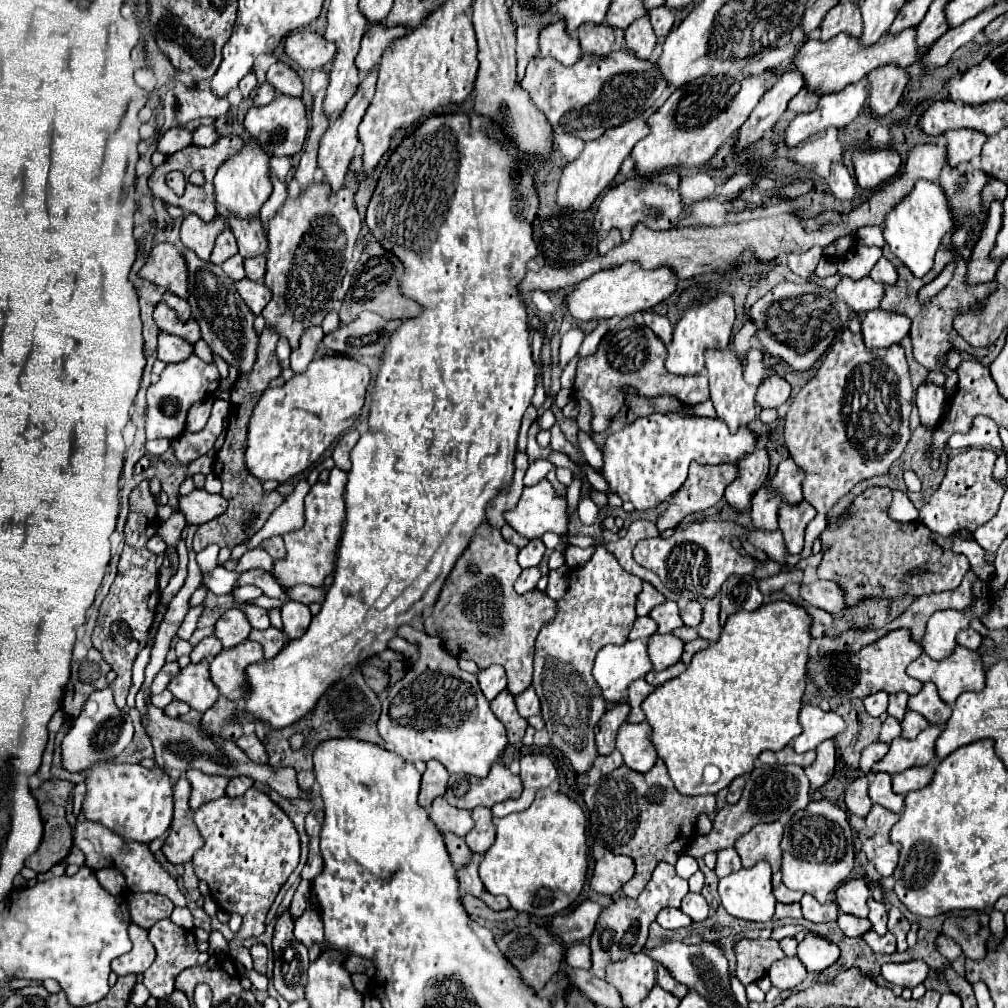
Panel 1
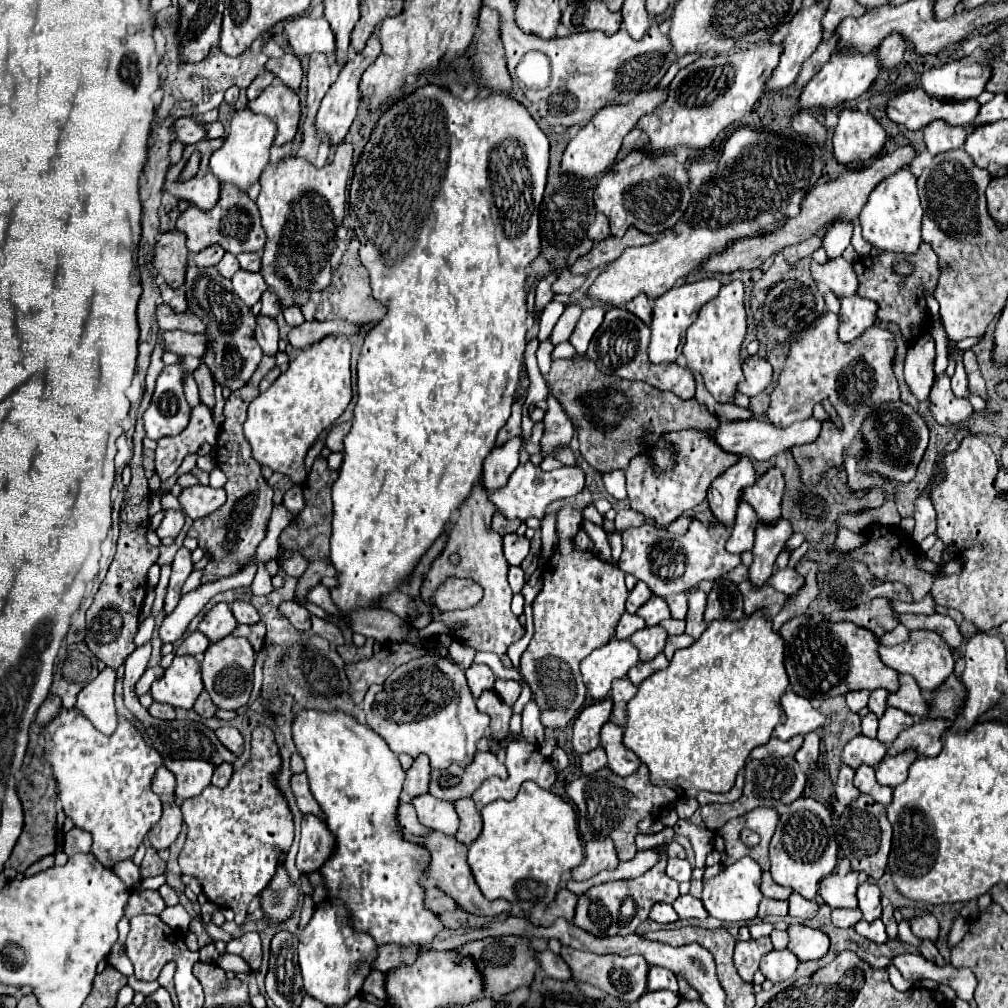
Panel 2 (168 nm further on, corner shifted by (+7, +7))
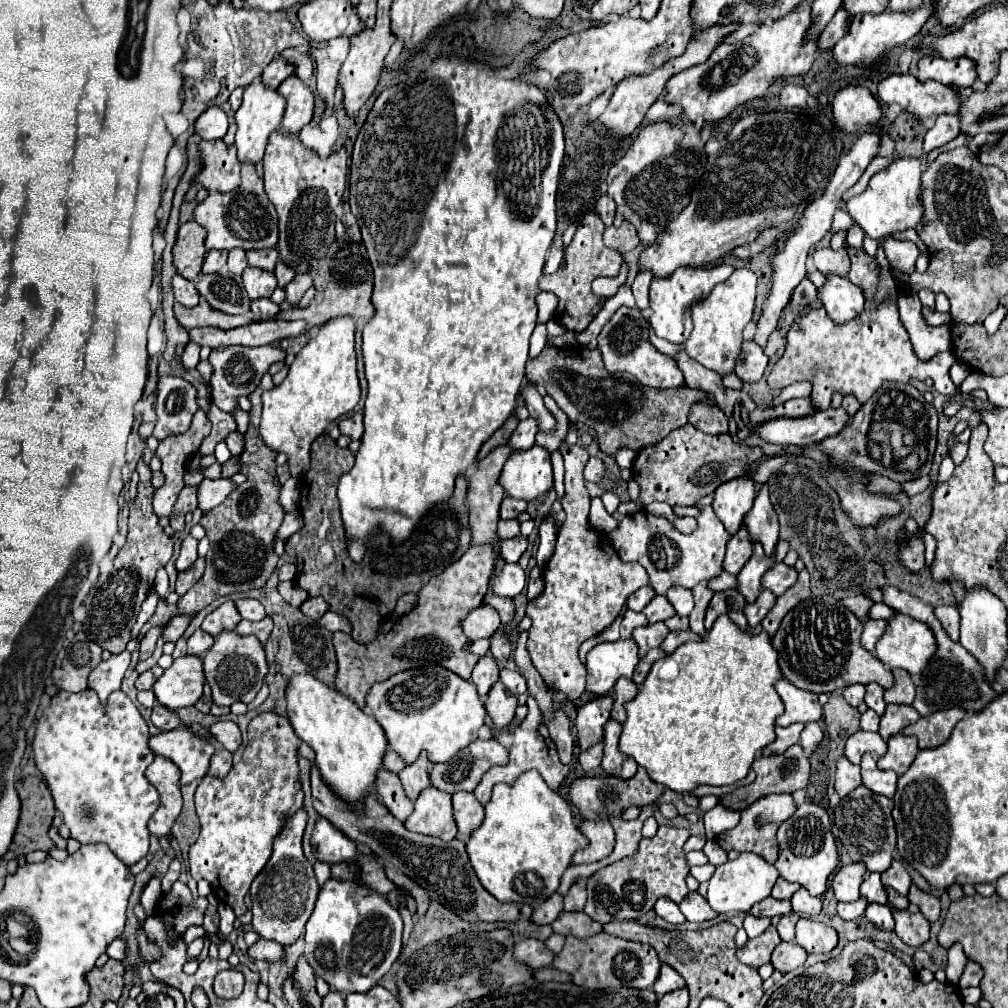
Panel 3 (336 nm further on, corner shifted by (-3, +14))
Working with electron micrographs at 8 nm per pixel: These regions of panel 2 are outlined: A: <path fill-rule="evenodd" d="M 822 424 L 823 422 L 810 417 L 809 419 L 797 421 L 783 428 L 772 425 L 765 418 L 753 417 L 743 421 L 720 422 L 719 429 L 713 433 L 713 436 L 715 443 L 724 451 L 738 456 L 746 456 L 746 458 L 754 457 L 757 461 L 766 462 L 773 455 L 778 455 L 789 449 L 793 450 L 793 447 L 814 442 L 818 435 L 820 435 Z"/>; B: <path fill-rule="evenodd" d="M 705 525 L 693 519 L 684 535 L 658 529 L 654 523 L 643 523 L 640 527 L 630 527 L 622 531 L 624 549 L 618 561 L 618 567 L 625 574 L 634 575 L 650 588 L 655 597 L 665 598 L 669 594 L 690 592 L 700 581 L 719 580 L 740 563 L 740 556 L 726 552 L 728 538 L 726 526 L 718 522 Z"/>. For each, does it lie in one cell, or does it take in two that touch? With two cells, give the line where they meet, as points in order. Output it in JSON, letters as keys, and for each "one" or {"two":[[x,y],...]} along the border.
{"A":"one","B":"one"}

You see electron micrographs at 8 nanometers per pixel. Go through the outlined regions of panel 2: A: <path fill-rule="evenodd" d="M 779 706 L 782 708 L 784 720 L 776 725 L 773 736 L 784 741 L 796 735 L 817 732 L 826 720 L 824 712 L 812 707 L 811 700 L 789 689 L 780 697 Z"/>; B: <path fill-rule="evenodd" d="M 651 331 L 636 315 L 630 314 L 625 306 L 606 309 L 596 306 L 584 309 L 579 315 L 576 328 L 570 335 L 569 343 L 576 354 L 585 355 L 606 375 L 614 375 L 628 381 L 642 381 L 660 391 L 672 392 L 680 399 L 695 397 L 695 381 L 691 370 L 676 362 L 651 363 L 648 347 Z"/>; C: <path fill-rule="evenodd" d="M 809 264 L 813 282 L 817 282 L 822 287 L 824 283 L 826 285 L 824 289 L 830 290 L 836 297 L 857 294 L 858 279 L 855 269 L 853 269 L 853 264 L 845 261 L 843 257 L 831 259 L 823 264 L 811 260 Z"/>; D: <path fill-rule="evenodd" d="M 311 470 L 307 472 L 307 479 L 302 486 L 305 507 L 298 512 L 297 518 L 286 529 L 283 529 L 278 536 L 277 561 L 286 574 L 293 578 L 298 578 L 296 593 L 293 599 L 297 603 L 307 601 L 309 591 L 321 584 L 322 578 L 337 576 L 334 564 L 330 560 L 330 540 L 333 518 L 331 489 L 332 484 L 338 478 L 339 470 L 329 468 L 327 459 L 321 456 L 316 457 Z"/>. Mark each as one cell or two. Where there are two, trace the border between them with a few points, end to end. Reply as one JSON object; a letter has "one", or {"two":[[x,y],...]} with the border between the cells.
{"A":"one","B":{"two":[[606,309],[603,319],[589,340],[585,354]]},"C":"one","D":{"two":[[278,557],[286,558],[295,550],[303,556],[307,561],[307,567],[298,578]]}}

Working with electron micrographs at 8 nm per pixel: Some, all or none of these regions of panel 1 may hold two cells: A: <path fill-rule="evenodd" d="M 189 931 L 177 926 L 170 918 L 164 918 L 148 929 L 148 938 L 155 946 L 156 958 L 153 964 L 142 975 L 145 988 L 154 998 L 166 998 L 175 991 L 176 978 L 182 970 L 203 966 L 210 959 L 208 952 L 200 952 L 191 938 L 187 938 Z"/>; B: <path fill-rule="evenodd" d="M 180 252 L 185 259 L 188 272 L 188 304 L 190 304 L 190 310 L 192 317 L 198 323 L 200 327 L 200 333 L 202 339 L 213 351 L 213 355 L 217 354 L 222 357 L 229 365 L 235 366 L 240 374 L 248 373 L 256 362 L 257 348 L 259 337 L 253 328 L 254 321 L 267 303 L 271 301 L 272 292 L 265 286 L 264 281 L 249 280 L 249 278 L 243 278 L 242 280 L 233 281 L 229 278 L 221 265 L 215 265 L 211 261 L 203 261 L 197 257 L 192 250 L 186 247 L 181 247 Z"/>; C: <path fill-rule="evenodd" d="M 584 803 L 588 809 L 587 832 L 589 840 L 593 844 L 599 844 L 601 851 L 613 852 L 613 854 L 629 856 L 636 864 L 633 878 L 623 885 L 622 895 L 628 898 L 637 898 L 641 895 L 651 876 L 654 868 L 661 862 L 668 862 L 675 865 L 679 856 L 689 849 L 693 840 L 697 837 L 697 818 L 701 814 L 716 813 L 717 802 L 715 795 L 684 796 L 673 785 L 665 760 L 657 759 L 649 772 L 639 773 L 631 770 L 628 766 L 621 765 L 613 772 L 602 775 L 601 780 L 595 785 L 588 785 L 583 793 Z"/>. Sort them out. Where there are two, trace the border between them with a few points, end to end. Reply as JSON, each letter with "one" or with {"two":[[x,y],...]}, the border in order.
{"A":"one","B":{"two":[[235,281],[234,287],[236,292],[255,317]]},"C":"one"}

